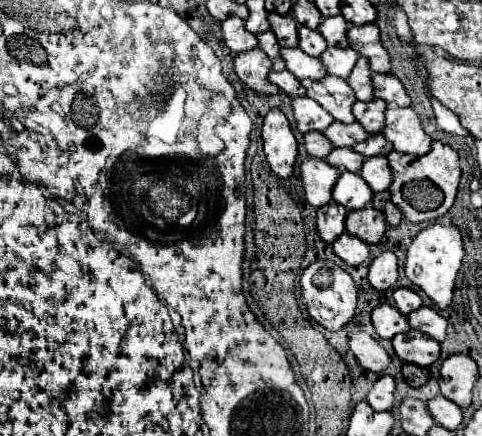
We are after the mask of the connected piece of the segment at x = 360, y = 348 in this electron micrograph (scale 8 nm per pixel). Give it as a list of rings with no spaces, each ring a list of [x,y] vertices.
[[[352,333],[348,339],[348,347],[358,363],[372,373],[384,371],[384,367],[390,363],[390,355],[368,333]]]

